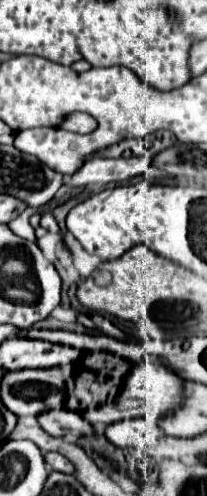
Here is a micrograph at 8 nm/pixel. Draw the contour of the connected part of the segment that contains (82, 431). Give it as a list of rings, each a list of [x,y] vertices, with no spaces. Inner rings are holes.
[[[53,409],[53,411],[45,411],[45,413],[37,415],[37,421],[43,427],[43,431],[47,431],[53,437],[67,435],[67,437],[77,439],[77,437],[95,433],[95,429],[77,411]]]

